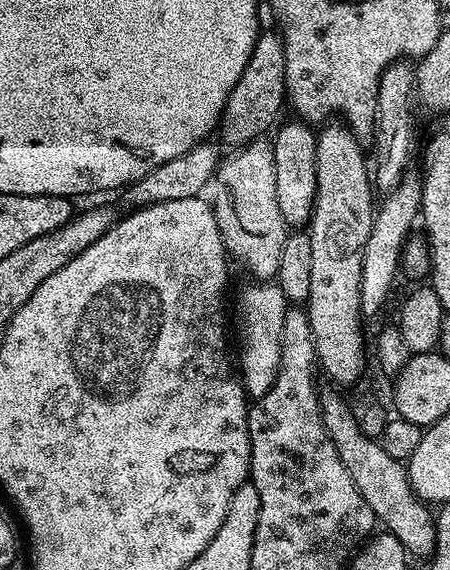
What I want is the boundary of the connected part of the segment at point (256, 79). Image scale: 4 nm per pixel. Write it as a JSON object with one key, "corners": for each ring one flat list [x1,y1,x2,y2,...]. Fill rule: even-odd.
{"corners":[[264,30,260,34,259,40,255,42,255,52,249,57,237,85,229,93,227,108,224,109,221,120,221,132,223,131,223,139,231,149,241,148,246,143,266,136,280,122,279,114,283,107,285,111,285,45,282,34,272,31]]}

